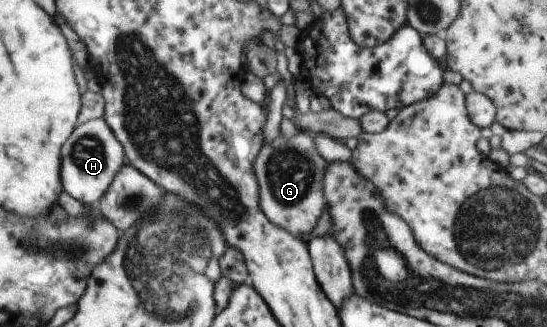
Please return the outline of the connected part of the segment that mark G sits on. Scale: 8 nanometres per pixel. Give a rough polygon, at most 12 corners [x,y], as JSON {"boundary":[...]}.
{"boundary":[[300,131],[261,145],[259,210],[293,235],[326,205],[326,162]]}

